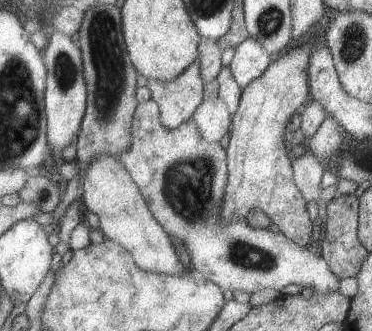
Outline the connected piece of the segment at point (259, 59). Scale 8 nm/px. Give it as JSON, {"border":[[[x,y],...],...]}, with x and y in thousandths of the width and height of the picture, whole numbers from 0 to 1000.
{"border":[[[667,109],[634,148],[626,181],[616,190],[624,227],[645,263],[659,272],[672,248],[710,227],[710,215],[737,190],[742,166],[710,154],[710,142],[677,112]]]}

